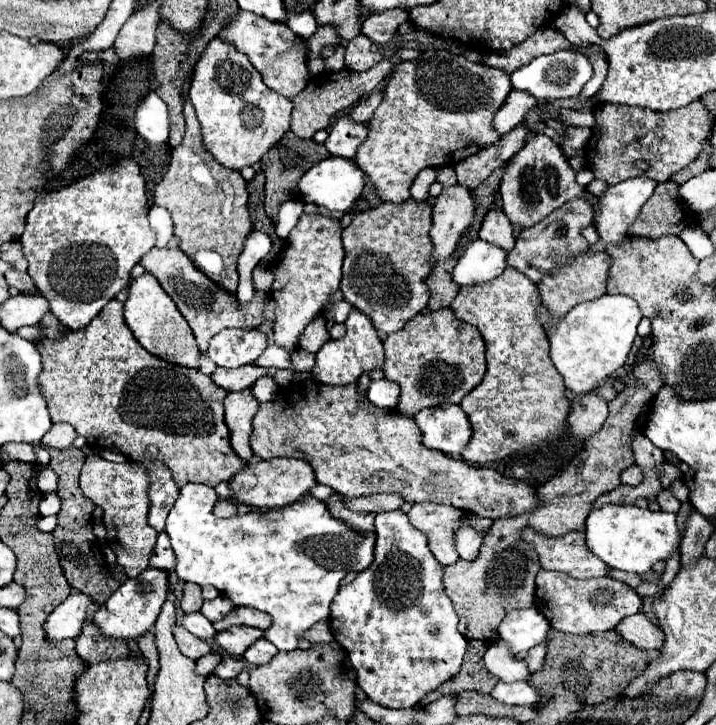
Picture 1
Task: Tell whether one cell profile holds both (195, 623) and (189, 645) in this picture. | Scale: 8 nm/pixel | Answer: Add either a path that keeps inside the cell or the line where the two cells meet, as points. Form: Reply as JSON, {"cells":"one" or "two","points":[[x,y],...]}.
{"cells":"two","points":[[182,625],[191,634],[197,636],[197,638],[206,641]]}

